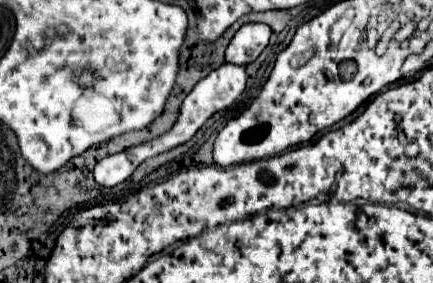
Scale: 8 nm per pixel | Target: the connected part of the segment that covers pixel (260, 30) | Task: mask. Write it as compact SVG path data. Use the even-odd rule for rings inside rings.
M245 24L237 30L225 52L225 62L247 66L267 48L271 30L265 24Z

